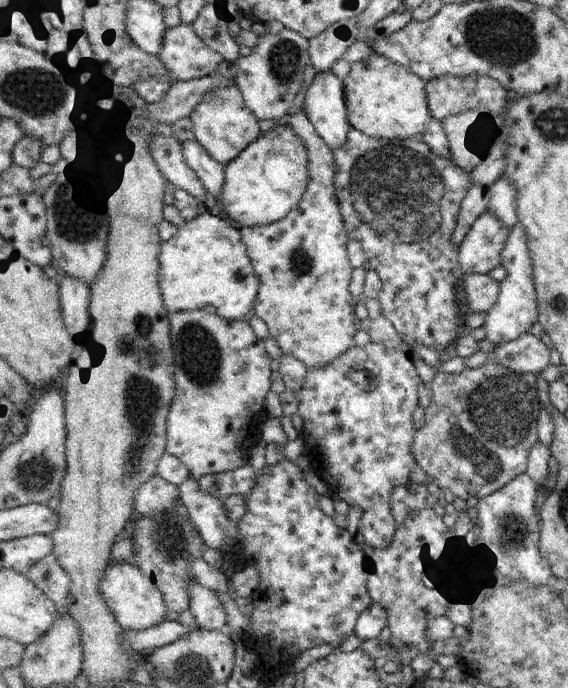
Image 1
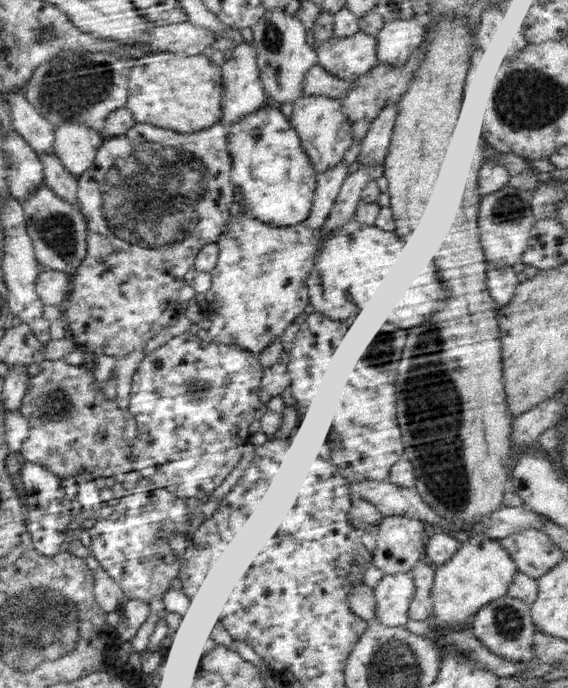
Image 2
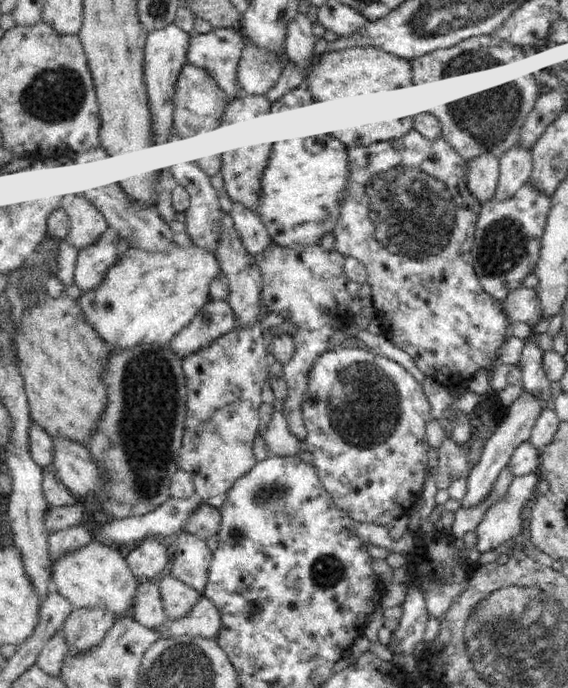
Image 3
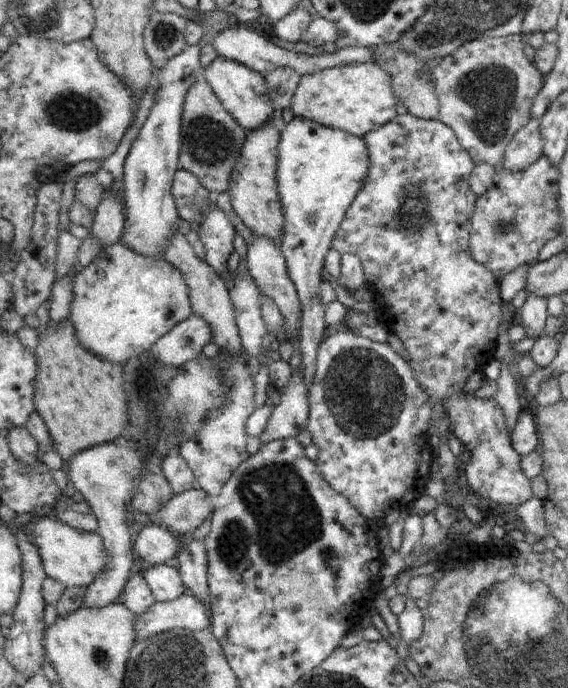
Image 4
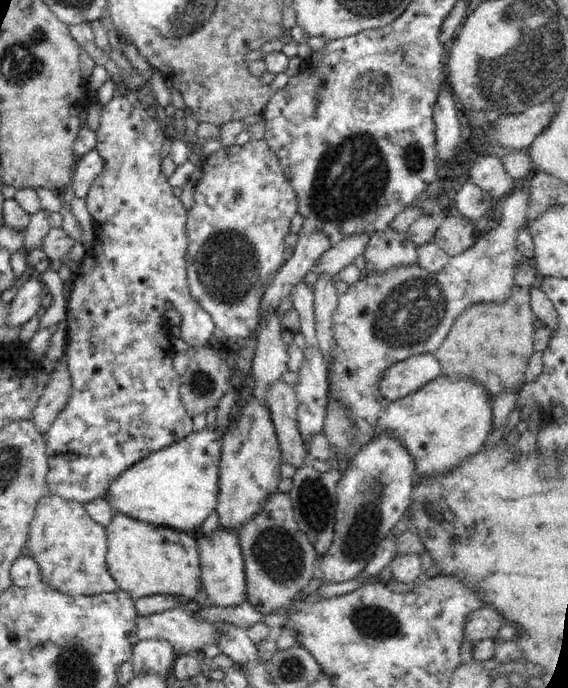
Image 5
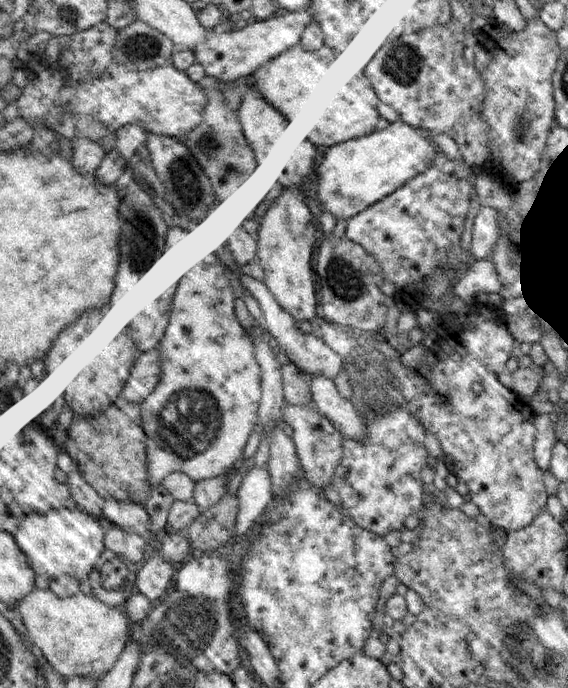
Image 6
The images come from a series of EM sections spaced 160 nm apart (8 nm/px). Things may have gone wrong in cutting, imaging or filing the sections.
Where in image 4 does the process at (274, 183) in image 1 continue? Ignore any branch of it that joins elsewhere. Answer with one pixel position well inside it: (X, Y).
(321, 170)

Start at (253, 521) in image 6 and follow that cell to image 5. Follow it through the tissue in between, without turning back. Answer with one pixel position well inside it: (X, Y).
(340, 253)

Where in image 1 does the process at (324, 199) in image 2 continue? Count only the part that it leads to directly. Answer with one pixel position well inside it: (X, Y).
(213, 174)

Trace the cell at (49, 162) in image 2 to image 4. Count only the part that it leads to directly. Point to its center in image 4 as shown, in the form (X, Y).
(527, 147)

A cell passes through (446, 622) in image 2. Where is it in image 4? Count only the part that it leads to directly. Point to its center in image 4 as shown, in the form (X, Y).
(73, 557)

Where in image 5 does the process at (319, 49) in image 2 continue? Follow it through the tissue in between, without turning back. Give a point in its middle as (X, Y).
(222, 577)

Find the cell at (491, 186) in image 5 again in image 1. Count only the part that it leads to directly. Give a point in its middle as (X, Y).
(205, 605)

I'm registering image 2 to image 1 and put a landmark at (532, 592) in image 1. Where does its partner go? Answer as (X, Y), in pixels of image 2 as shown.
(23, 587)

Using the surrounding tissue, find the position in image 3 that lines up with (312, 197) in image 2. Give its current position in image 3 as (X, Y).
(247, 207)

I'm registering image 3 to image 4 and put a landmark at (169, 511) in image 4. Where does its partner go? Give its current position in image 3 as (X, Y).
(172, 522)

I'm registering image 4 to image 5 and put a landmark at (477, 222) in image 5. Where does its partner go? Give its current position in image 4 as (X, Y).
(148, 527)

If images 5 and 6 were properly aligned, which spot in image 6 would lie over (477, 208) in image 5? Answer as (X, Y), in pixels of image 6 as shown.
(161, 547)

